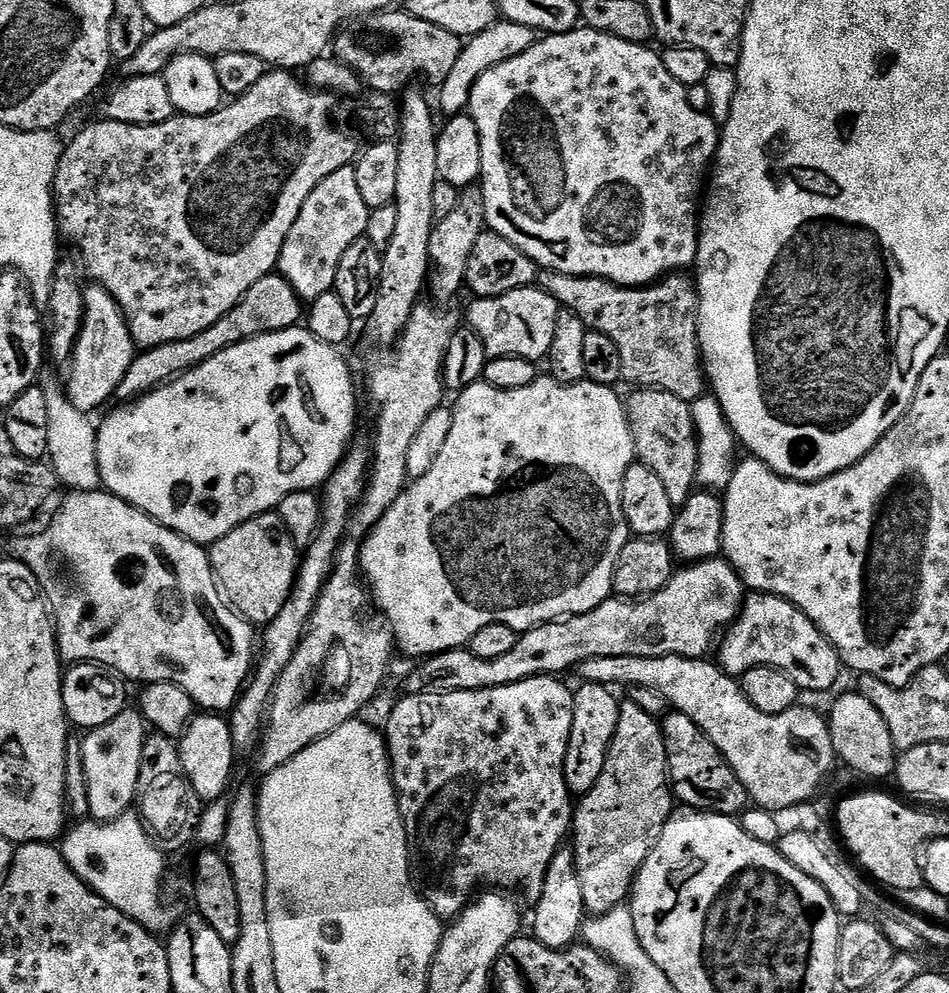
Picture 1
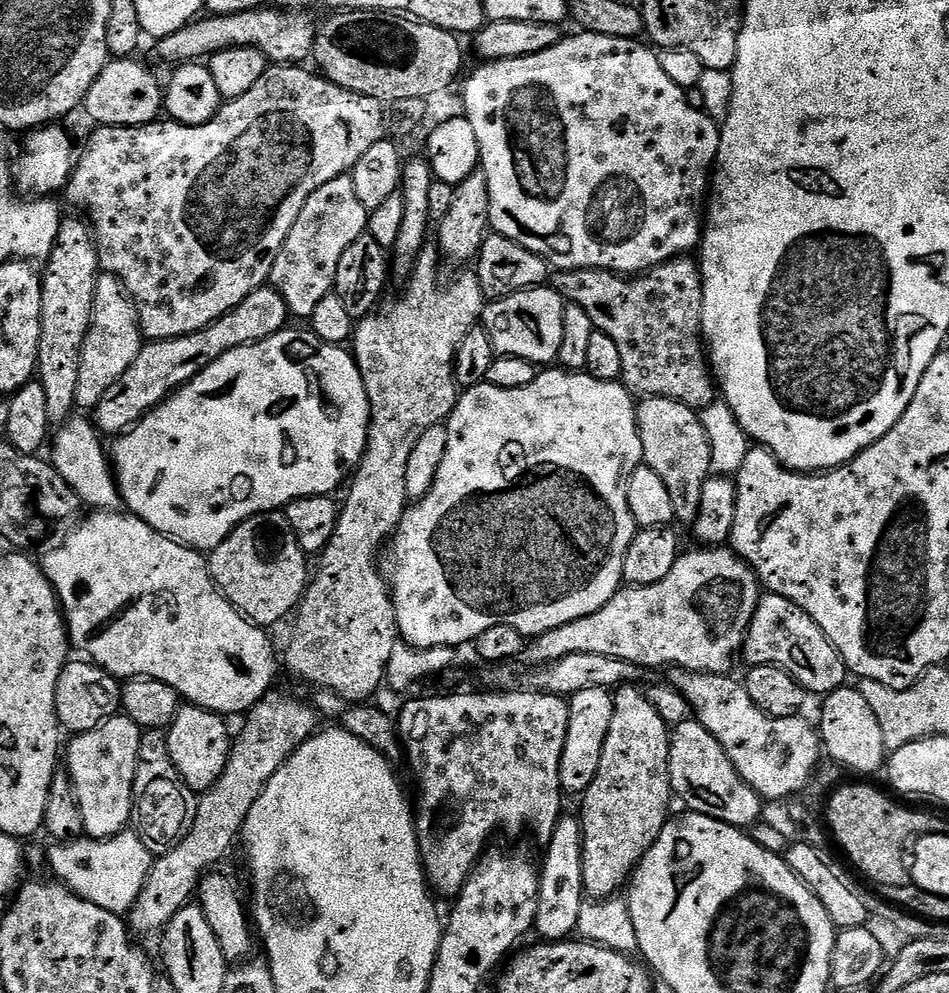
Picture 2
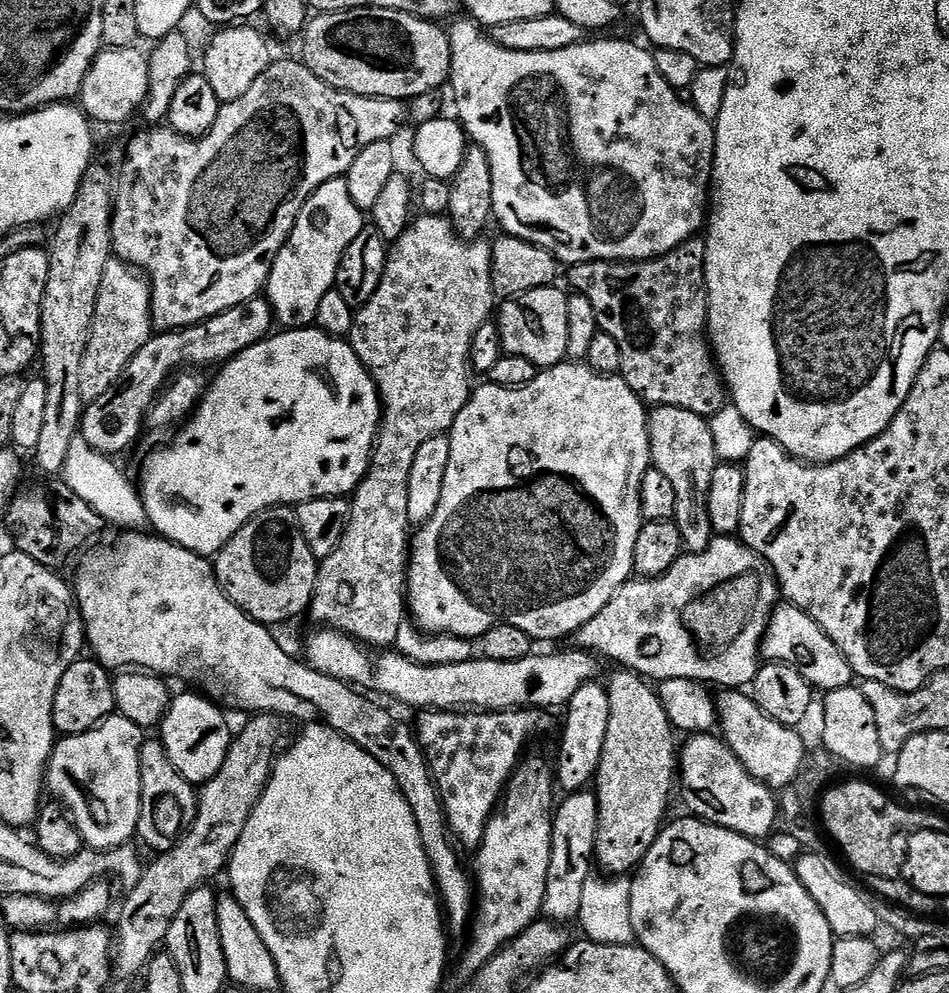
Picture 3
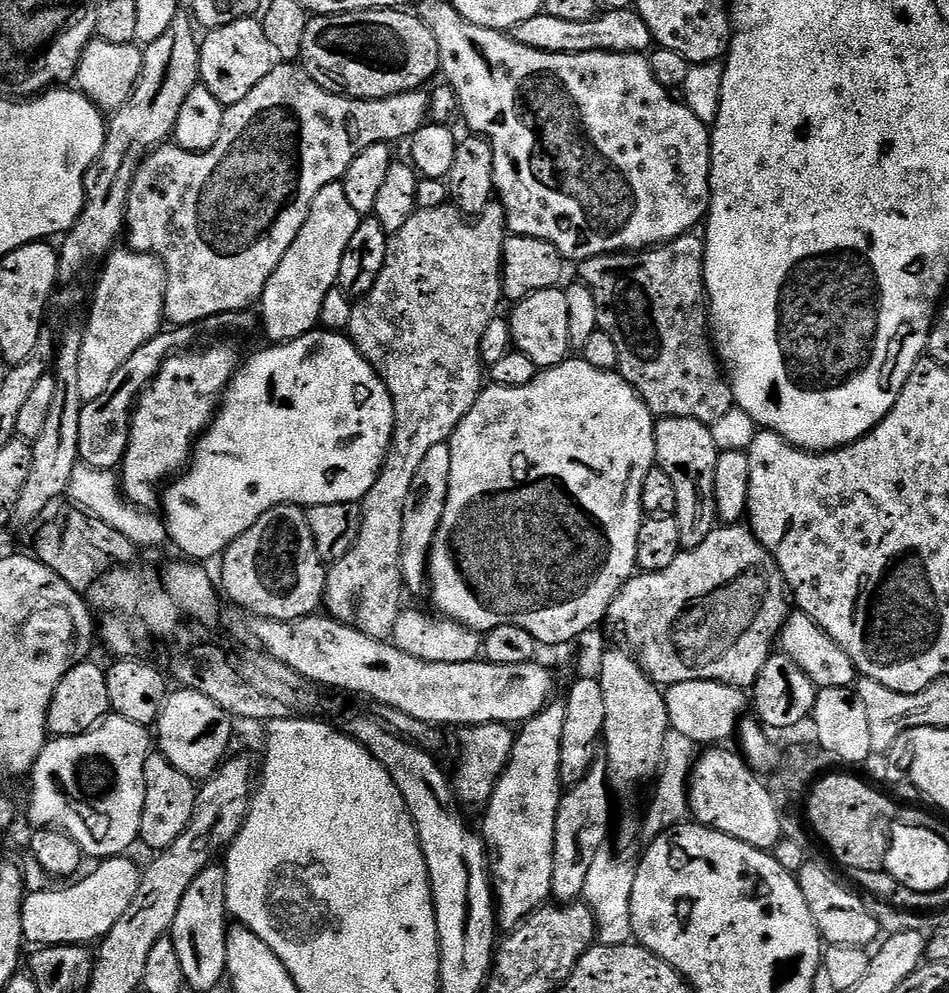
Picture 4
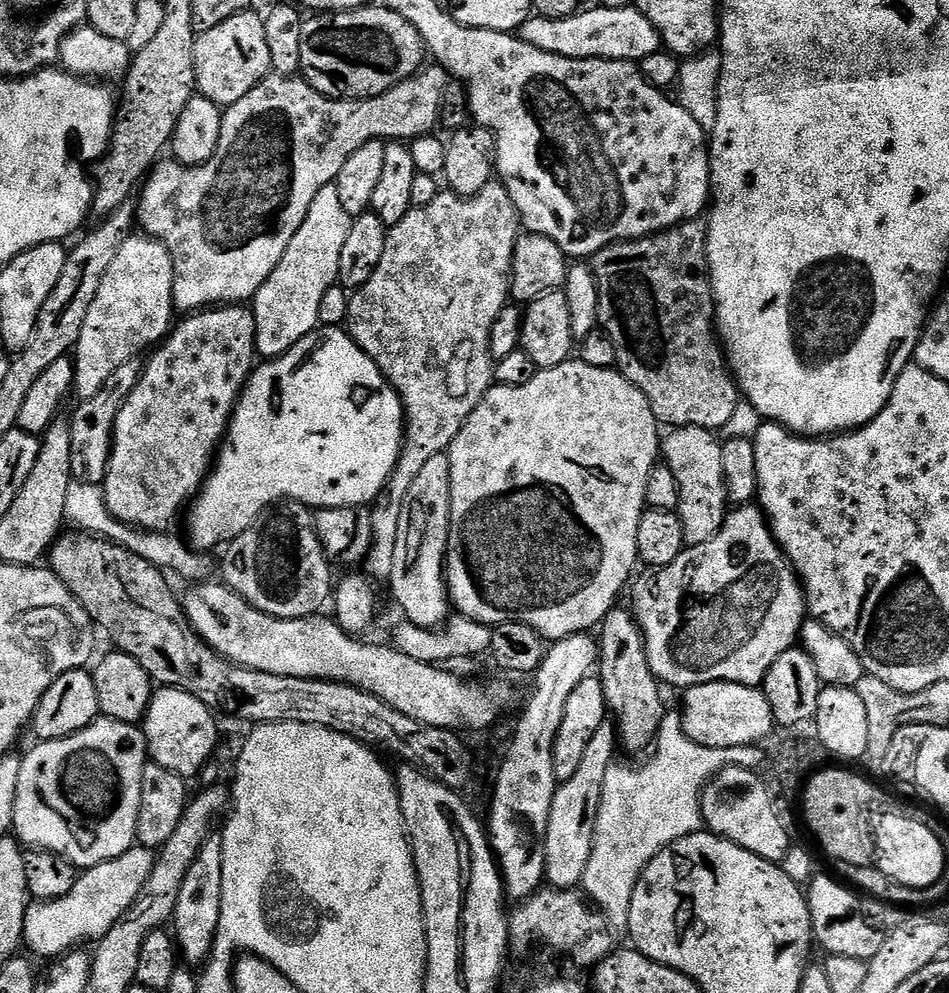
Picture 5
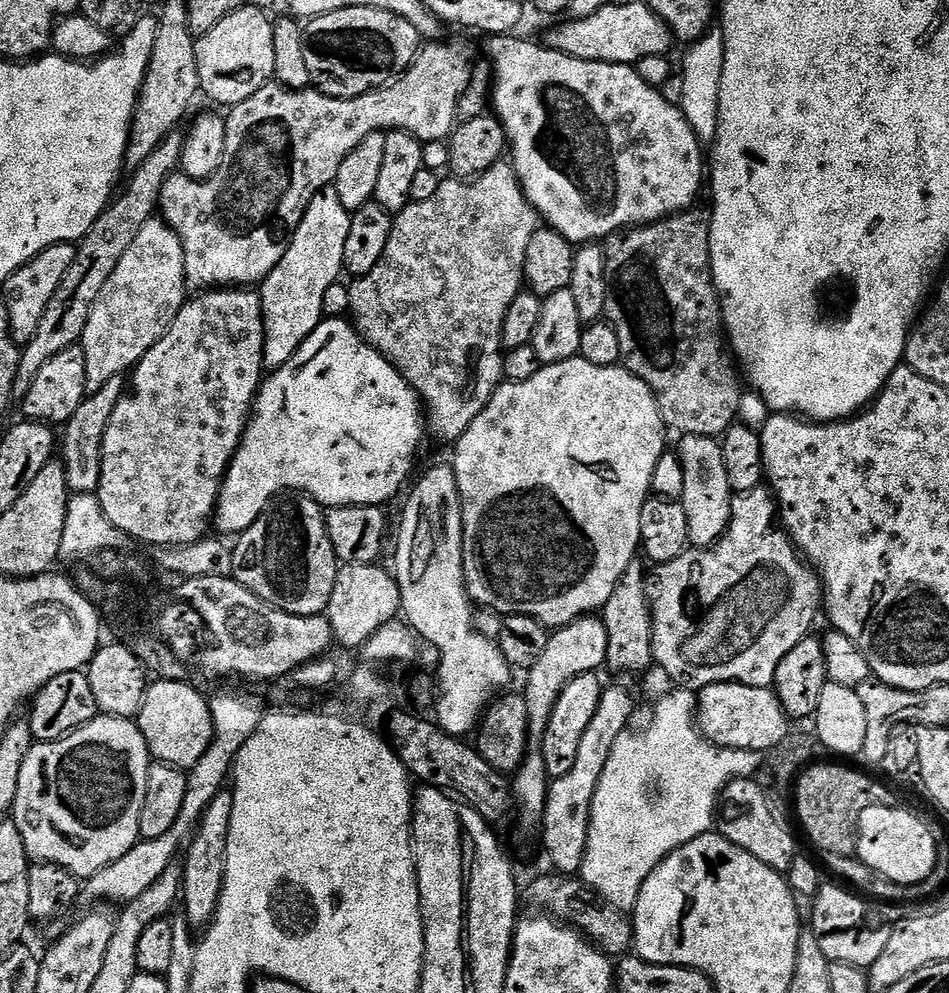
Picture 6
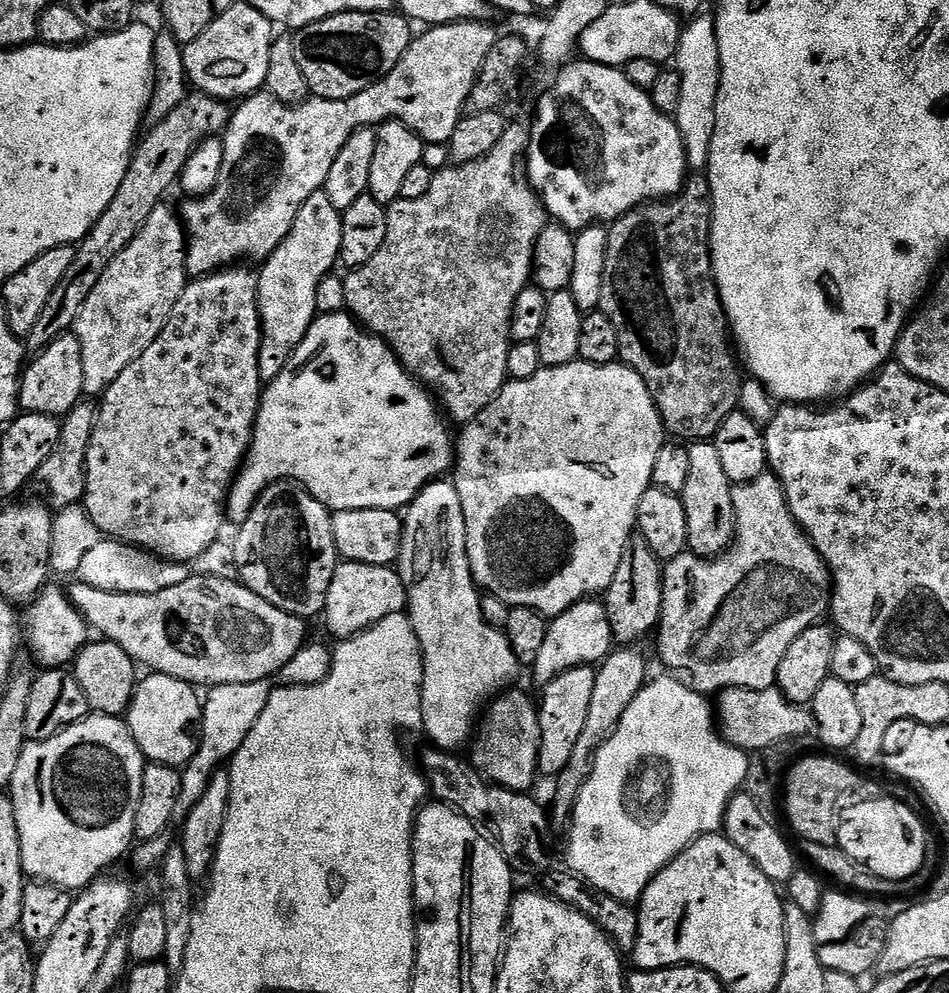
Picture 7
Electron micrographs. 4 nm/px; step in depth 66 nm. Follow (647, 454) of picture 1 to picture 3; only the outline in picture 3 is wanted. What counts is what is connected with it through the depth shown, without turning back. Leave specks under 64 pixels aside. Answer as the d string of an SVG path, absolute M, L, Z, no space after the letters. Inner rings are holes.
M678 406L653 407L648 412L648 437L652 451L652 467L662 470L666 479L674 485L674 523L684 539L683 551L695 554L706 550L714 539L708 495L710 478L718 463L714 450L714 434L710 434L708 420L690 410Z

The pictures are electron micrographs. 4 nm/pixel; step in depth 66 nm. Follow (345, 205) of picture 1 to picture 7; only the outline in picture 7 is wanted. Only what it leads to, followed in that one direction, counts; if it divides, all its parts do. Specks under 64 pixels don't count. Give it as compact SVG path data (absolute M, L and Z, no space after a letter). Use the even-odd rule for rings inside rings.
M322 190L310 194L294 218L290 234L274 250L274 254L263 261L260 277L260 349L258 370L261 381L278 378L290 362L294 350L302 346L302 338L316 319L316 295L322 278L333 275L340 258L342 246L343 215L330 202Z

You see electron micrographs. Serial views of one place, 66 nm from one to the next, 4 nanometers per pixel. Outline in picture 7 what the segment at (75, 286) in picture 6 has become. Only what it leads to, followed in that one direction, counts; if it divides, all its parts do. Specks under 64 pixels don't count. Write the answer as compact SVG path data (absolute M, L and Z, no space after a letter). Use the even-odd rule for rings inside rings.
M193 91L182 103L174 106L174 110L170 110L170 114L166 114L166 118L162 122L153 124L147 129L148 137L146 137L146 132L143 139L137 143L132 153L130 166L126 170L126 178L122 178L122 186L118 186L118 194L114 194L114 198L110 202L110 206L106 206L102 218L98 218L98 222L94 222L92 229L80 241L76 248L74 263L70 265L70 270L66 270L66 278L62 278L62 282L58 282L58 290L54 290L54 294L50 294L50 302L46 302L42 314L38 317L38 323L34 325L34 330L30 330L30 334L26 338L29 349L39 350L50 346L59 336L67 336L75 329L78 314L82 314L82 306L86 306L86 298L90 298L90 290L94 290L94 286L98 286L98 278L102 278L102 274L106 274L106 266L110 266L110 262L114 262L114 258L118 254L122 254L122 250L126 250L126 246L130 246L130 242L134 242L134 238L142 230L146 218L150 218L150 214L154 214L154 210L167 197L164 195L171 188L177 187L190 154L194 154L194 150L202 141L223 133L224 129L228 127L228 120L232 113L233 109L225 101L218 100L215 96L208 96L204 92Z

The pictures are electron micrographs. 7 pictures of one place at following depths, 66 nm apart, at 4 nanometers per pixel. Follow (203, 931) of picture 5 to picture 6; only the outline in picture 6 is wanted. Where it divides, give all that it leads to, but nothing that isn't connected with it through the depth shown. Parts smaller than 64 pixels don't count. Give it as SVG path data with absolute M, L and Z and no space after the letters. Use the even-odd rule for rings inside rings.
M223 790L209 802L200 822L196 825L194 835L187 841L188 857L182 860L182 908L192 926L207 926L212 923L216 907L222 894L224 881L224 859L226 858L226 842L228 841L228 827L232 813L232 793Z

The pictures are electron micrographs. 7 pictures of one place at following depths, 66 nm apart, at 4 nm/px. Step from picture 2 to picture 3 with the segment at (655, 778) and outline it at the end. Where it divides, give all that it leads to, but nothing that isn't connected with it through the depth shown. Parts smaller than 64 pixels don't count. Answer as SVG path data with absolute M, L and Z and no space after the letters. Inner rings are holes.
M616 670L606 680L606 687L610 698L610 727L606 729L606 746L602 746L602 762L594 781L598 802L594 860L599 871L600 868L604 871L601 873L620 878L640 867L650 846L654 846L654 842L660 837L665 823L664 807L668 804L668 791L674 788L678 776L678 736L666 718L666 710L662 710L656 688L645 677L631 670Z

